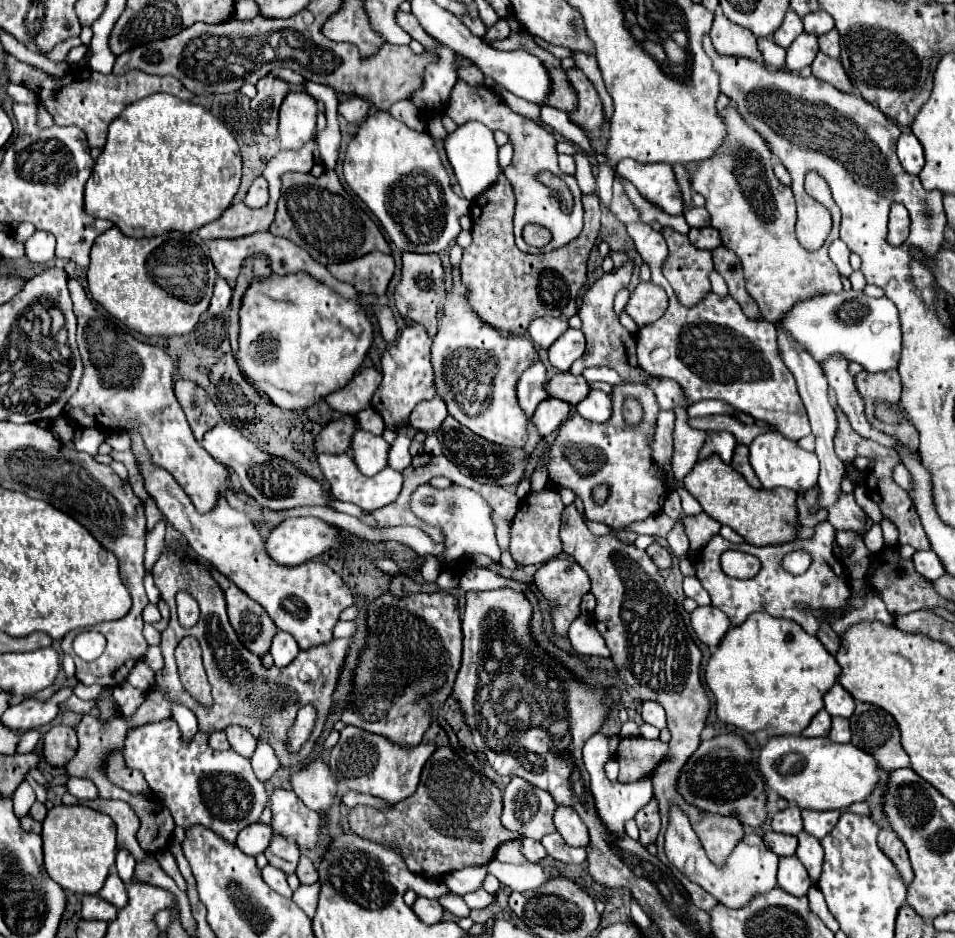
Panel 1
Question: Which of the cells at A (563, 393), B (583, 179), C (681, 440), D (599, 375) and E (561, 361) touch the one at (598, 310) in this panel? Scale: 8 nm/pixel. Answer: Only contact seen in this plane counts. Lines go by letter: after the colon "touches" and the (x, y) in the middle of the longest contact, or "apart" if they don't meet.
A: touches (573, 373)
B: apart
C: apart
D: touches (607, 367)
E: touches (584, 349)

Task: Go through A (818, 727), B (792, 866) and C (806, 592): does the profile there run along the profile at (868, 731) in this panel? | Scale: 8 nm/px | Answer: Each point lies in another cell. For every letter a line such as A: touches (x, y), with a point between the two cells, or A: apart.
A: apart
B: apart
C: apart

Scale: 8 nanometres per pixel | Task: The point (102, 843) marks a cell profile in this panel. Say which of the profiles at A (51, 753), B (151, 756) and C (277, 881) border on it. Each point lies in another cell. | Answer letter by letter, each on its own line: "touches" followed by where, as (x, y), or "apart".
A: apart
B: apart
C: apart

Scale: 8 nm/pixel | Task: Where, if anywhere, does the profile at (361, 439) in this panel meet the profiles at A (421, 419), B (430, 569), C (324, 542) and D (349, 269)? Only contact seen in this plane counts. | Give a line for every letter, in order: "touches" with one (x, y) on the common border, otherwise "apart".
A: apart
B: apart
C: apart
D: apart

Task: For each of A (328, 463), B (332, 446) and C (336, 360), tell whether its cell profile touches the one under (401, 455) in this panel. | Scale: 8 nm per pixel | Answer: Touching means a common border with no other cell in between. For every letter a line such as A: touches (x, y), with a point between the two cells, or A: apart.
A: touches (394, 469)
B: apart
C: apart

